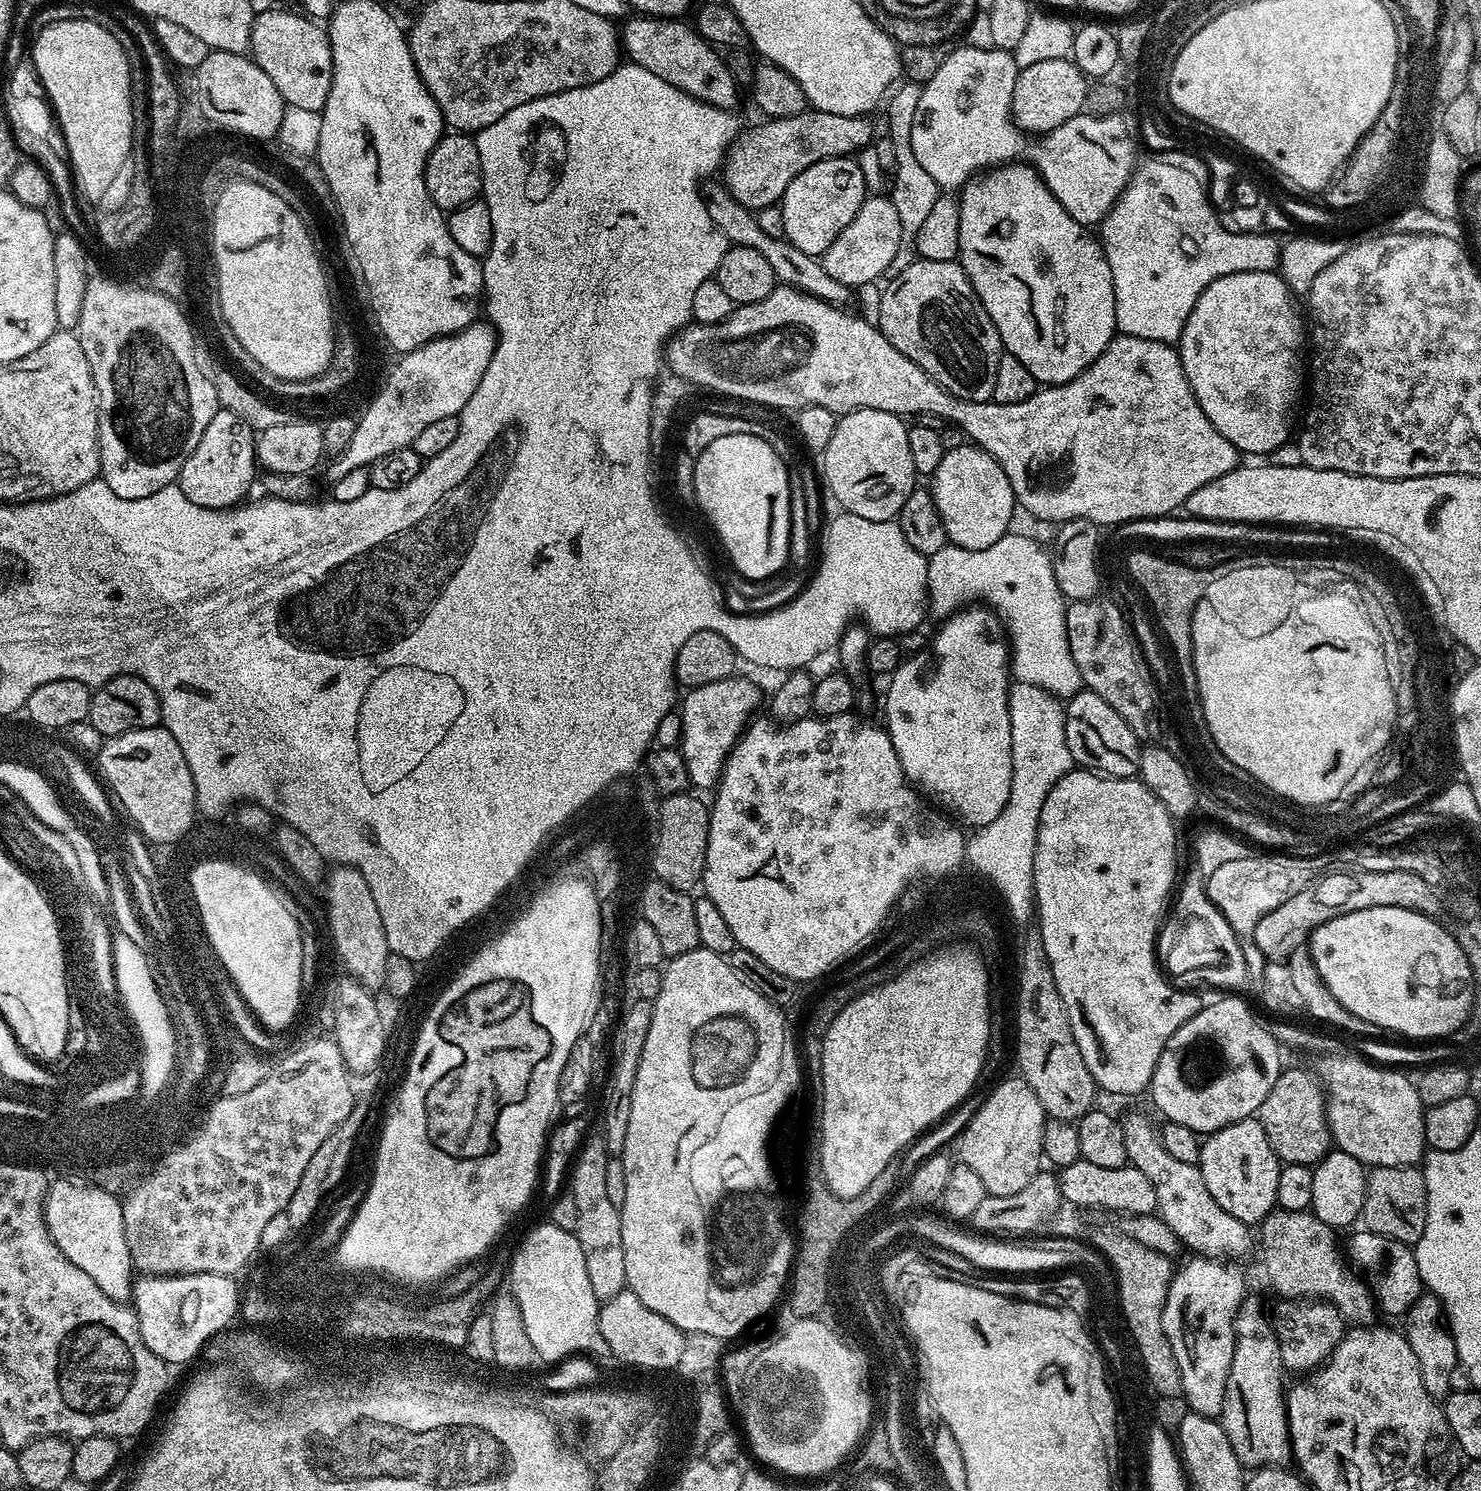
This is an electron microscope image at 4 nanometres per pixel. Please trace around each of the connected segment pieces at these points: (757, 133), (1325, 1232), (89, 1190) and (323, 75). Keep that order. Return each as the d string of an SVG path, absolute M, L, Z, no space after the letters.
M805 110L792 117L765 119L765 124L752 128L737 139L722 165L722 180L734 199L742 206L759 210L784 197L786 186L814 162L839 156L851 157L869 147L872 124L868 116L853 116L840 112Z
M1274 1210L1259 1225L1258 1248L1264 1255L1264 1272L1272 1283L1274 1291L1284 1300L1327 1300L1335 1304L1342 1313L1345 1321L1352 1326L1368 1326L1378 1316L1376 1301L1372 1299L1372 1292L1359 1275L1350 1271L1346 1263L1342 1244L1336 1241L1337 1233L1326 1222L1322 1222L1311 1211L1306 1212L1281 1212Z
M65 1182L49 1187L47 1195L47 1219L44 1225L52 1241L78 1266L94 1278L98 1290L111 1300L131 1301L134 1283L134 1265L130 1246L126 1242L126 1230L122 1218L123 1203L112 1197L107 1187L76 1182Z
M273 6L264 12L255 13L250 30L250 56L264 71L266 78L270 78L274 86L278 86L278 94L282 94L287 107L297 108L301 114L308 114L308 112L319 114L324 111L324 103L330 94L332 47L328 41L327 31L315 19L297 12L287 12L284 8Z

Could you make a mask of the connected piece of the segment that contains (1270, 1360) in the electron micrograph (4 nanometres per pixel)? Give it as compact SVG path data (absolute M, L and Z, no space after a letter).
M1245 1295L1236 1315L1236 1345L1234 1362L1226 1378L1226 1402L1218 1417L1245 1469L1284 1466L1293 1459L1292 1443L1288 1437L1288 1405L1286 1403L1286 1369L1282 1350L1269 1313L1264 1313L1260 1300Z

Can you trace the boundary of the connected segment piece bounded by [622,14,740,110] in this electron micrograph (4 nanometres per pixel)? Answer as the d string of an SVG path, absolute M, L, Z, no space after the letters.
M636 14L631 18L633 20L623 21L624 28L622 24L622 48L631 63L642 66L642 70L650 70L650 74L662 78L662 82L670 82L670 86L710 106L729 110L737 107L736 99L740 96L736 89L737 77L729 70L727 59L719 56L711 48L713 45L696 33L691 23L683 24L683 19L667 16Z

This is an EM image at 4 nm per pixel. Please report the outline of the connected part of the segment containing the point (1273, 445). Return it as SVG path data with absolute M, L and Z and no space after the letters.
M1279 271L1271 272L1239 272L1238 274L1226 274L1222 278L1218 278L1214 282L1210 282L1210 286L1206 286L1206 290L1202 290L1202 294L1198 298L1198 302L1194 302L1194 310L1190 314L1190 318L1186 322L1186 326L1182 330L1178 341L1178 351L1180 353L1180 361L1184 367L1186 378L1192 387L1192 393L1196 395L1196 401L1202 406L1202 410L1206 414L1206 418L1210 418L1210 422L1214 426L1214 430L1218 430L1218 434L1222 434L1222 438L1226 438L1235 446L1237 452L1247 454L1249 452L1252 458L1267 457L1274 450L1278 450L1278 446L1289 443L1292 432L1292 423L1297 423L1298 412L1296 416L1296 403L1300 400L1300 387L1306 384L1306 320L1296 309L1294 301L1294 293L1288 289L1288 283Z

